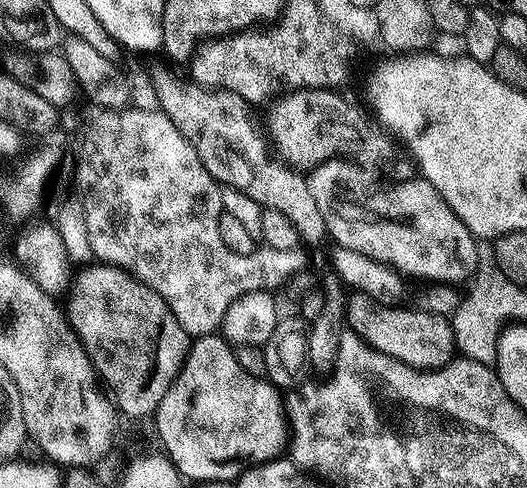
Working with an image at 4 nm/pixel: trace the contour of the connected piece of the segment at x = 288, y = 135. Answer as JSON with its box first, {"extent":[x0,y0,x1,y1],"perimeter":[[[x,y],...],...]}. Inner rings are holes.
{"extent":[267,88,419,183],"perimeter":[[[332,88],[295,89],[278,96],[268,106],[267,137],[276,156],[289,168],[298,171],[312,171],[328,161],[344,159],[366,170],[382,169],[390,173],[392,180],[397,183],[414,180],[419,170],[413,158],[408,155],[397,157],[398,146],[394,138],[371,120],[364,108],[361,110],[337,93],[340,92]]]}

